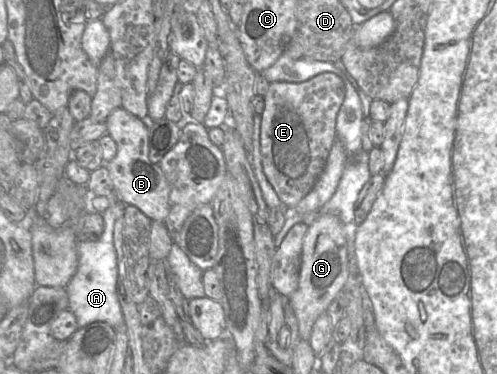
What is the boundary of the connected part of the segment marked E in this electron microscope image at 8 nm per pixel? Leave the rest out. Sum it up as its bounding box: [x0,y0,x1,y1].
[261,72,344,208]

